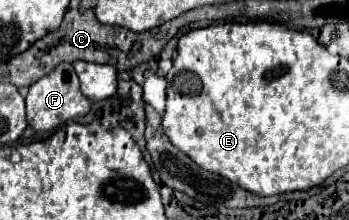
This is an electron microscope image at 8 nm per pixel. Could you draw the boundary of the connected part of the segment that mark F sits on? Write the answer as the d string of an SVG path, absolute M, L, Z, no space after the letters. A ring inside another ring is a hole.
M68 62L58 64L50 74L46 74L38 82L34 82L30 86L28 96L26 96L26 112L28 112L28 124L34 130L42 130L42 132L54 130L60 124L64 124L66 120L88 114L90 100L80 92L80 84L78 84L78 76L74 72L74 66Z

